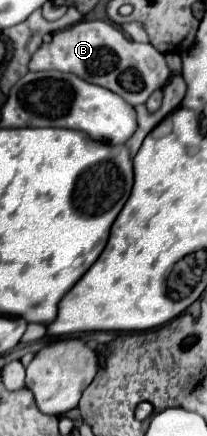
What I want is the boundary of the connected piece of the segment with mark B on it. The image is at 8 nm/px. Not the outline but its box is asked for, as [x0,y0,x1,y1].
[29,21,171,105]

